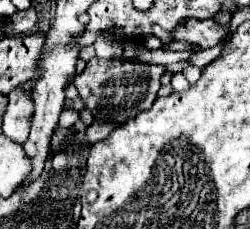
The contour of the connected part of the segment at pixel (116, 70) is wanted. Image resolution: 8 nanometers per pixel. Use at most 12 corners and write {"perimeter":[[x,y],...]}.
{"perimeter":[[94,57],[74,85],[94,121],[152,107],[164,65]]}

